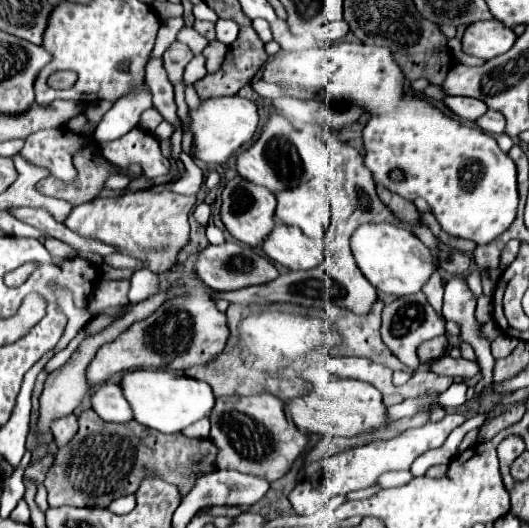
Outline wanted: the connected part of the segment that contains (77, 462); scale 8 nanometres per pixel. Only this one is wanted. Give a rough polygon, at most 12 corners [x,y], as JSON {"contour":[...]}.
{"contour":[[79,414],[49,506],[107,508],[153,472],[185,496],[211,440]]}

